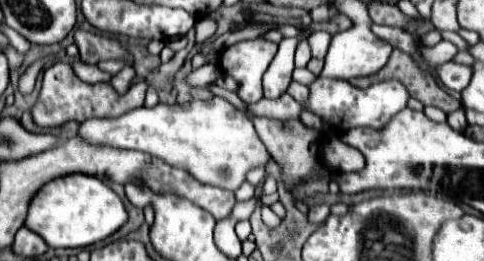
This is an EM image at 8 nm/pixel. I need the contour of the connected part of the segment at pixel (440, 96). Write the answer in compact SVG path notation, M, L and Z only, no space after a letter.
M395 49L389 63L375 75L371 77L361 77L361 79L351 79L353 85L357 87L369 87L371 83L377 83L379 79L399 79L411 97L419 99L423 105L433 105L439 107L445 113L453 113L461 107L461 103L451 97L443 87L437 85L435 77L431 73L425 73L417 61L413 61L411 55L405 55L403 51Z

